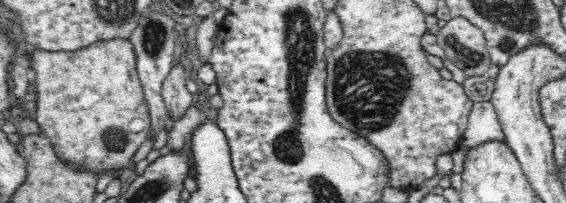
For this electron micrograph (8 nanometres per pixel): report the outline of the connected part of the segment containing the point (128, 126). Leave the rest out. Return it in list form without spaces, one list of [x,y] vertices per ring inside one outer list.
[[[130,39],[98,40],[71,52],[49,52],[28,47],[28,62],[37,91],[35,119],[40,130],[49,137],[55,154],[71,169],[93,171],[99,176],[105,171],[119,171],[132,164],[137,149],[149,136],[150,115],[145,92],[136,69],[136,56]]]

